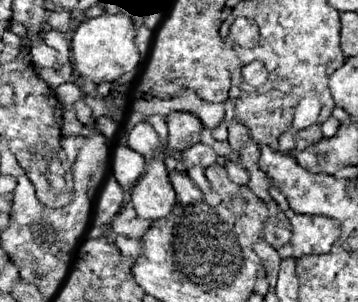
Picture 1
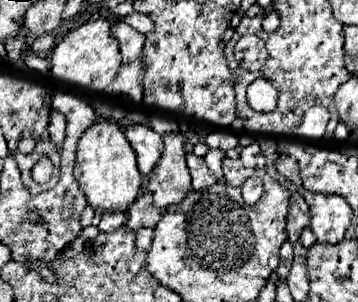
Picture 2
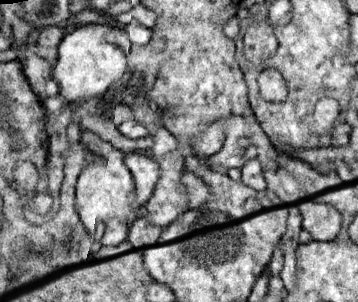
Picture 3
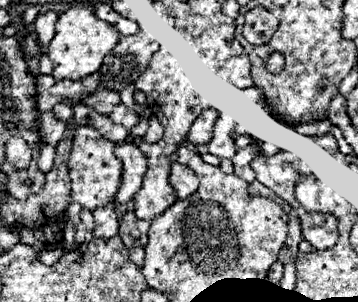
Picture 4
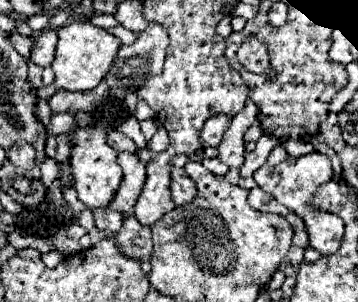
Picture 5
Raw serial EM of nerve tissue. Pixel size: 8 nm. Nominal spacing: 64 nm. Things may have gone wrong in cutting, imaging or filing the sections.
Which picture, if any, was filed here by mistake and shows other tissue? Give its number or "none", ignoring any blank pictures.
none

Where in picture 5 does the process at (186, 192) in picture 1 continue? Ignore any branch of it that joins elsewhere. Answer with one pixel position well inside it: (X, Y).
(183, 189)

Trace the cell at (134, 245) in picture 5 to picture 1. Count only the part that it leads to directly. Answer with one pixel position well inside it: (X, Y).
(130, 224)

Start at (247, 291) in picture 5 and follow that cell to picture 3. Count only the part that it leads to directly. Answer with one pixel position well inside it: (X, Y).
(211, 247)

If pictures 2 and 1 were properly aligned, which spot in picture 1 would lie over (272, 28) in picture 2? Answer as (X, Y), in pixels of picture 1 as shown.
(267, 12)

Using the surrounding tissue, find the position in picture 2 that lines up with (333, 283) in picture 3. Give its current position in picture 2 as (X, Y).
(339, 289)

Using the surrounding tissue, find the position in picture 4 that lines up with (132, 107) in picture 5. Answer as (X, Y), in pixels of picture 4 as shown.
(129, 98)

